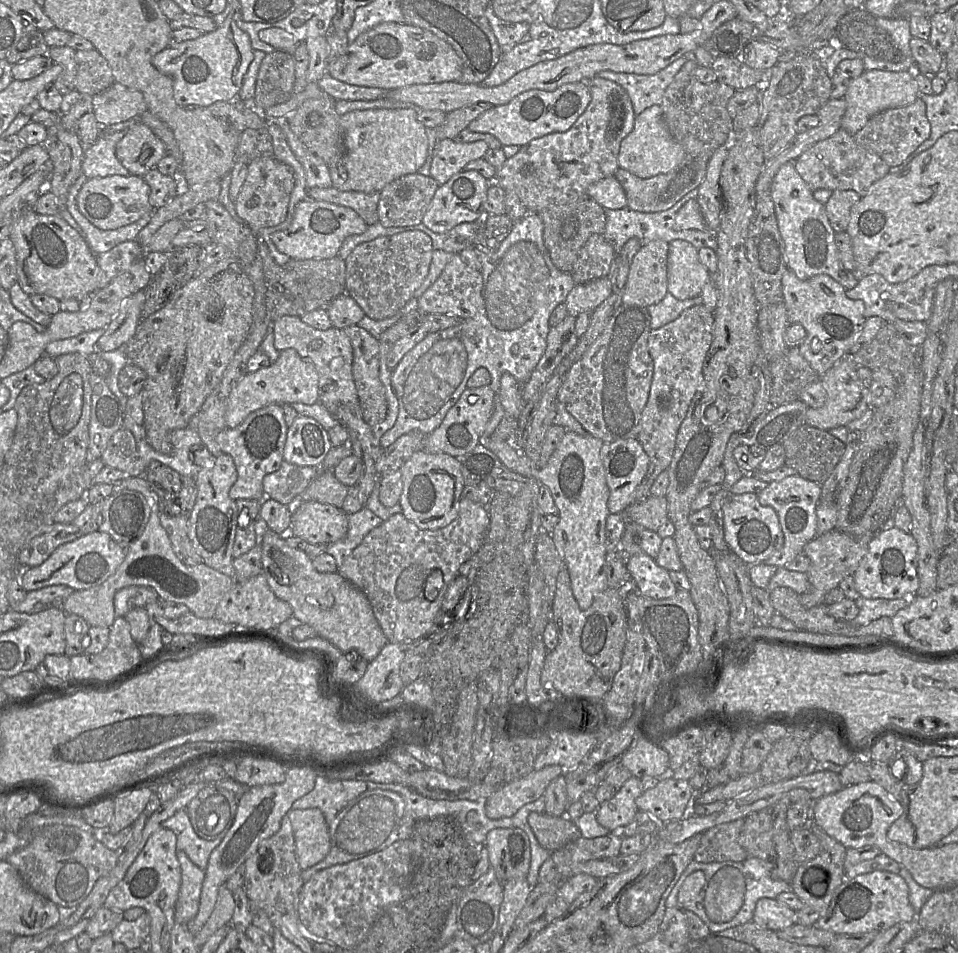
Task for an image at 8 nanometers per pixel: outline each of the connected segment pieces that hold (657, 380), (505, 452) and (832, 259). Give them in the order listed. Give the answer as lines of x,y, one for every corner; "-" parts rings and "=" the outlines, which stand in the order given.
701,303
684,310
673,321
649,333
648,350
653,359
654,371
637,437
649,458
649,466
634,492
634,502
650,496
655,479
668,469
672,461
679,428
693,396
703,382
703,363
712,343
713,323
714,312
=
567,431
548,463
537,467
522,448
514,448
508,442
488,441
488,448
509,470
534,478
550,490
559,517
551,537
569,572
573,596
582,610
592,605
595,594
608,588
605,527
610,513
607,506
610,491
600,457
602,444
602,440
590,434
=
795,161
784,163
771,184
771,196
779,232
784,240
787,267
801,280
818,274
827,274
846,290
853,289
860,276
844,268
835,243
835,234
825,211
825,204
818,202
813,190
795,169

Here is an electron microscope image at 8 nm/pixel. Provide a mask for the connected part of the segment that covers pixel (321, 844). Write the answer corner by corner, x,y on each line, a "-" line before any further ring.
318,808
288,811
296,846
296,858
302,870
322,861
330,850
328,825

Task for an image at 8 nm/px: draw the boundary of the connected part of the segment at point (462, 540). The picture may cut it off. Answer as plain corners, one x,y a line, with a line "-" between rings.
462,497
457,517
446,527
424,530
407,520
402,513
389,517
370,531
338,568
338,573
360,589
368,598
387,641
401,646
412,645
434,630
442,611
444,596
463,565
481,548
489,528
485,506

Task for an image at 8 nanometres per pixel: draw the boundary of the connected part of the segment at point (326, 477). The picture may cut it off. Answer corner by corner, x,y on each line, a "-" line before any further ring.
319,470
298,500
317,501
341,508
350,488
334,476
333,470

